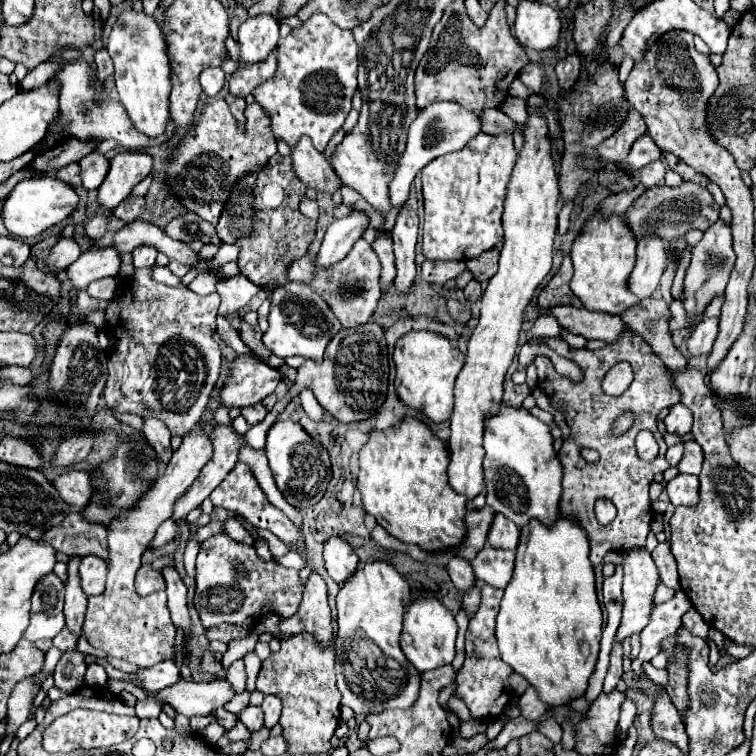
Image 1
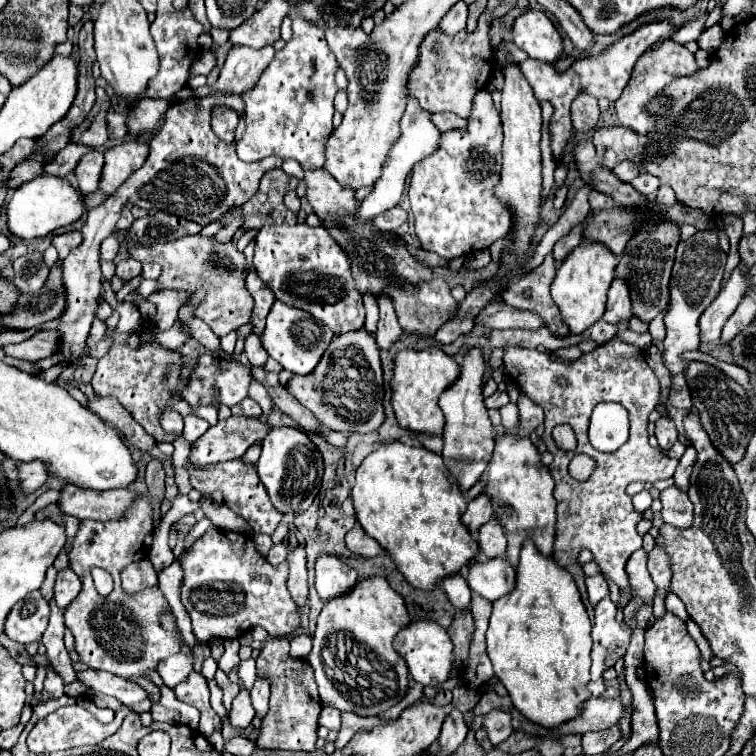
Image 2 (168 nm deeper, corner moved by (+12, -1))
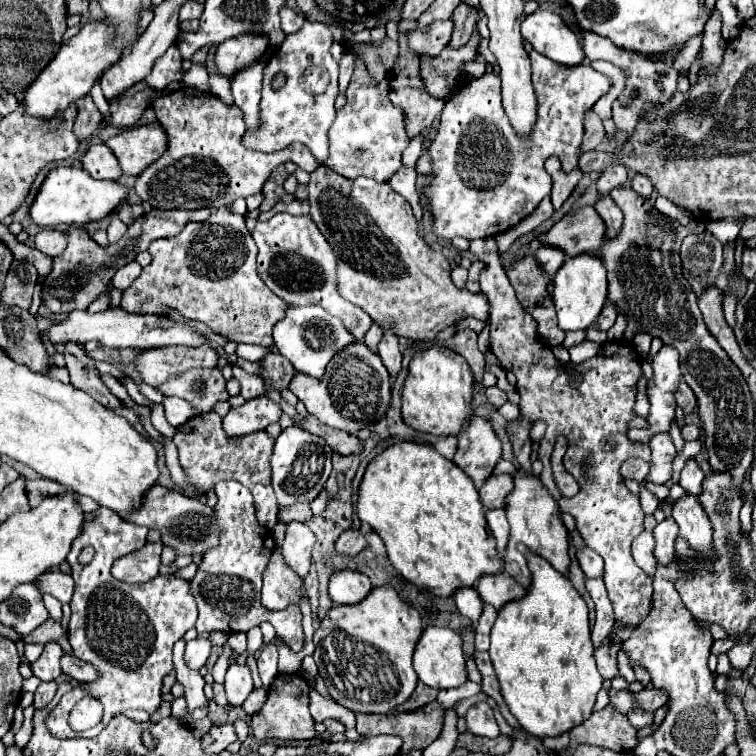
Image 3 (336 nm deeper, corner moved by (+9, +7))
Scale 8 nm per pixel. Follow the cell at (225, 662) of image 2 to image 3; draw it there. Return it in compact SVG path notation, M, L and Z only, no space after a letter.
M233 662L225 674L225 692L231 706L241 706L247 696L253 692L253 680L251 672L245 664Z

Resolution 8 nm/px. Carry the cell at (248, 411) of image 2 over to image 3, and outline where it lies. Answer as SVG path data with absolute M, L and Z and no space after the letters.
M233 366L233 376L239 380L241 384L241 396L245 400L253 400L253 398L259 398L265 394L265 388L263 388L263 380L255 374L247 374L243 368L239 366Z

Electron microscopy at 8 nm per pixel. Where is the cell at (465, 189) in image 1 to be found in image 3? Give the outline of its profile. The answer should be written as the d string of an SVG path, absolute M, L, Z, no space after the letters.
M535 50L529 58L537 94L537 122L527 144L515 136L507 122L507 115L501 108L499 76L495 74L473 78L449 98L447 116L445 108L441 112L437 134L427 148L433 166L433 180L423 188L431 202L433 232L439 238L491 238L513 228L551 194L553 180L543 168L549 156L561 160L563 172L577 168L583 138L583 114L609 92L611 80L589 64L563 66Z

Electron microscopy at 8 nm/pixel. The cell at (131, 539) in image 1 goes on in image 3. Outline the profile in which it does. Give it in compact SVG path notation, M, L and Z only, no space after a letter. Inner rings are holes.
M99 508L85 514L83 530L73 540L71 552L67 556L75 580L69 644L77 658L91 662L101 672L101 678L89 682L87 690L93 698L103 702L105 714L101 724L95 728L75 732L67 718L73 706L85 696L85 690L73 688L45 718L45 726L55 738L95 738L123 710L137 708L153 714L161 704L161 682L173 670L173 644L195 626L197 606L189 592L189 584L125 584L113 578L113 562L129 552L139 550L147 542L147 532L149 530L145 526L119 520L113 510ZM85 546L95 548L95 558L87 566L81 566L77 556Z

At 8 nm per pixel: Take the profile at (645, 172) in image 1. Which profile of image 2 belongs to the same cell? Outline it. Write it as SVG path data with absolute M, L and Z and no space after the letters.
M640 172L640 174L632 180L632 186L634 186L640 194L644 194L646 198L652 198L652 196L656 194L658 186L660 186L660 180L658 180L656 176L648 174L648 172Z

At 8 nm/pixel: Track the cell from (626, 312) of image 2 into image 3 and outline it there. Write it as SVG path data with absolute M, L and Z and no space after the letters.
M607 302L603 312L599 314L599 330L609 330L617 320L617 306L613 302Z

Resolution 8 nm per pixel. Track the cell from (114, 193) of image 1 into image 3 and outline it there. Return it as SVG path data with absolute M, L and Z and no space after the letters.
M153 122L145 126L127 128L121 134L109 138L105 144L119 160L123 174L137 176L139 172L143 172L143 168L147 168L147 164L151 164L165 152L167 136L163 128Z

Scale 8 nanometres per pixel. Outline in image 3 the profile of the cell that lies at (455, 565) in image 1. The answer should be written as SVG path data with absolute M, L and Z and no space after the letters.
M397 442L377 454L365 468L359 484L357 516L367 522L385 542L387 556L395 570L411 584L427 590L437 590L435 596L451 596L455 592L455 602L459 612L477 622L481 616L481 596L473 588L473 582L483 574L495 574L501 568L501 558L495 550L495 538L485 522L485 512L479 502L479 492L471 478L459 470L451 460L441 456L429 444L417 442Z

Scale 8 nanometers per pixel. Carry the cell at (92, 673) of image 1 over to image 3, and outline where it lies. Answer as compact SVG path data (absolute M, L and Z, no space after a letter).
M47 642L43 648L41 658L31 666L33 674L41 678L43 682L47 680L57 680L61 676L61 658L63 658L63 648L57 642Z

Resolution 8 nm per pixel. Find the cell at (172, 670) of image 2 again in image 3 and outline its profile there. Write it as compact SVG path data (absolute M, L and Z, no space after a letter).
M201 638L189 640L187 648L185 648L185 664L191 670L199 670L199 668L205 666L205 662L209 658L209 652L211 652L211 642L209 640L201 640Z

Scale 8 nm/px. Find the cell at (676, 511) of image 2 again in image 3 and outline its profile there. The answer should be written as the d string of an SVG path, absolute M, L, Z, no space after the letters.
M685 494L683 498L679 498L673 504L671 516L679 526L679 534L683 538L687 538L695 550L699 550L703 554L713 552L711 550L711 524L707 520L707 514L703 512L697 496Z

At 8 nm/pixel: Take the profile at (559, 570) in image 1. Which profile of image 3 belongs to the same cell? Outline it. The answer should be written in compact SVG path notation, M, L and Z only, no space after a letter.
M523 548L531 570L531 586L519 600L505 604L491 630L489 656L501 684L501 694L533 736L559 736L591 716L601 674L593 658L589 610L571 580L547 560Z

